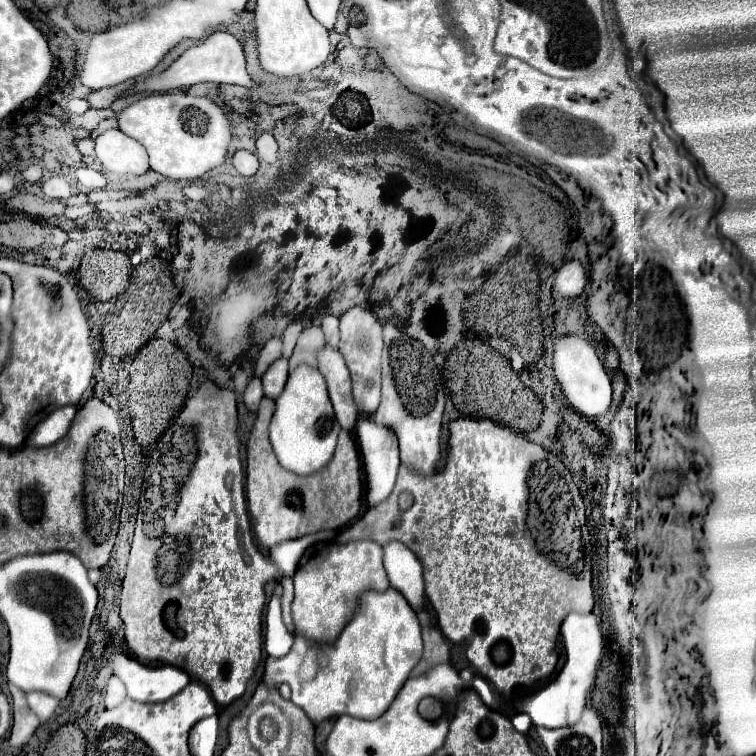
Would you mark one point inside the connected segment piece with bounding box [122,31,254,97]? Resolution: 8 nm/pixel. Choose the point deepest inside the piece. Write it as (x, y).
(219, 58)

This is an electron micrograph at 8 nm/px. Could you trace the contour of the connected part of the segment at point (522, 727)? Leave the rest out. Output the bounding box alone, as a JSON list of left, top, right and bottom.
[512,713,532,733]

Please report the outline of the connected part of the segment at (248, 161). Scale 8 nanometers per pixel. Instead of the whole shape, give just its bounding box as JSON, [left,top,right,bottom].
[232,149,258,175]

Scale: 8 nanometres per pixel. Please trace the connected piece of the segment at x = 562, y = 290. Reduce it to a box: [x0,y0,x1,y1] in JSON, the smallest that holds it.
[554,261,586,297]

